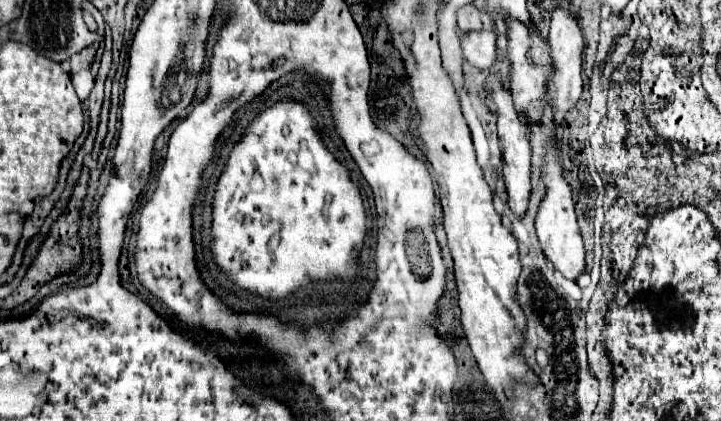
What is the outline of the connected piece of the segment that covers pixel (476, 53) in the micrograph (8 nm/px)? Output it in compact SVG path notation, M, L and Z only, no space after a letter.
M478 30L462 36L464 60L480 70L488 70L496 62L496 32Z

